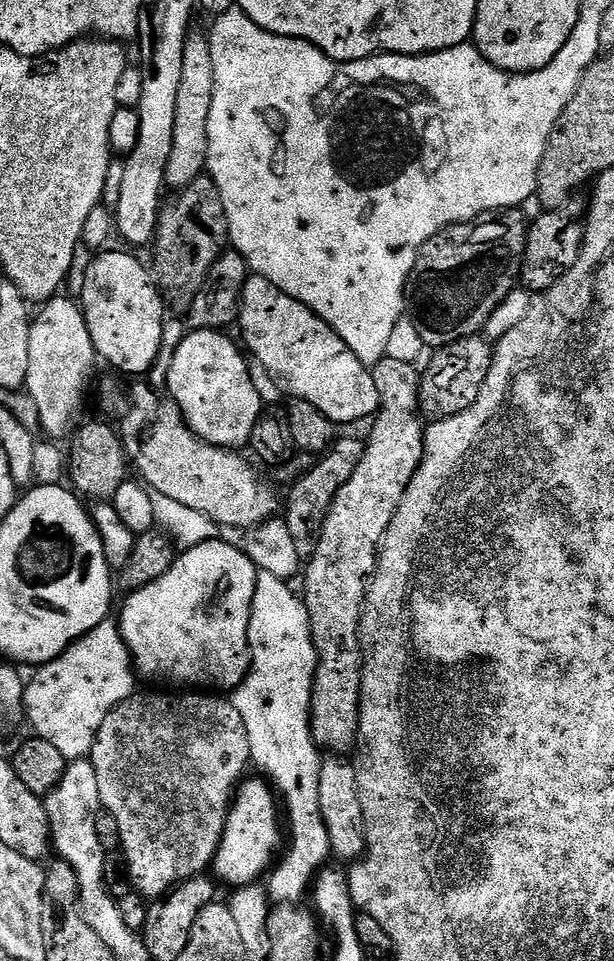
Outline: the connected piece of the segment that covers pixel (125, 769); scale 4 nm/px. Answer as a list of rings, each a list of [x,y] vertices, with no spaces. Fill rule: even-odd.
[[[152,691],[156,692],[133,694],[106,714],[90,759],[98,774],[101,809],[118,822],[131,887],[145,898],[163,898],[182,882],[211,869],[236,789],[252,764],[252,747],[242,714],[238,714],[231,699],[223,700],[220,694],[167,696],[167,691]]]

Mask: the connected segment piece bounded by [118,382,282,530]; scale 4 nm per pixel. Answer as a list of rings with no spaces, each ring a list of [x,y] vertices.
[[[140,383],[143,384],[133,390],[132,397],[127,397],[118,431],[135,475],[137,472],[151,491],[196,510],[224,530],[258,528],[273,519],[279,508],[281,511],[282,500],[266,481],[260,480],[239,451],[215,448],[195,436],[175,400],[147,383]]]

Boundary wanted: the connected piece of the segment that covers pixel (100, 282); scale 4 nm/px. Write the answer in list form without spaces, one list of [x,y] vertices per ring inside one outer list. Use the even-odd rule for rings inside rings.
[[[101,251],[86,270],[85,289],[82,290],[78,300],[83,307],[86,326],[90,330],[90,342],[94,342],[97,357],[103,363],[105,360],[110,367],[117,368],[128,376],[143,377],[154,366],[159,348],[162,346],[166,313],[164,304],[160,301],[161,289],[154,283],[153,273],[149,269],[148,272],[144,269],[144,264],[138,257],[131,256],[136,254],[131,251],[128,251],[129,253],[108,251]]]

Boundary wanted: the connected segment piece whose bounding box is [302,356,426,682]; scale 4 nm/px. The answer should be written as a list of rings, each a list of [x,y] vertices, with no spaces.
[[[385,356],[371,369],[371,374],[374,378],[374,386],[380,395],[380,407],[374,417],[376,429],[366,436],[364,457],[358,470],[354,470],[350,482],[346,482],[346,486],[338,490],[330,514],[326,518],[326,526],[322,526],[322,538],[318,542],[316,553],[307,561],[302,572],[302,577],[304,576],[302,599],[308,607],[312,641],[316,643],[318,653],[316,670],[322,670],[326,666],[324,664],[326,660],[334,662],[334,672],[338,672],[338,676],[340,672],[344,672],[346,682],[350,680],[348,676],[354,670],[350,664],[354,662],[354,658],[362,658],[360,617],[364,615],[364,601],[368,599],[368,586],[376,574],[376,563],[380,560],[380,546],[384,543],[384,535],[388,533],[390,522],[424,457],[426,424],[420,417],[421,373],[417,365],[398,362],[398,358]]]

